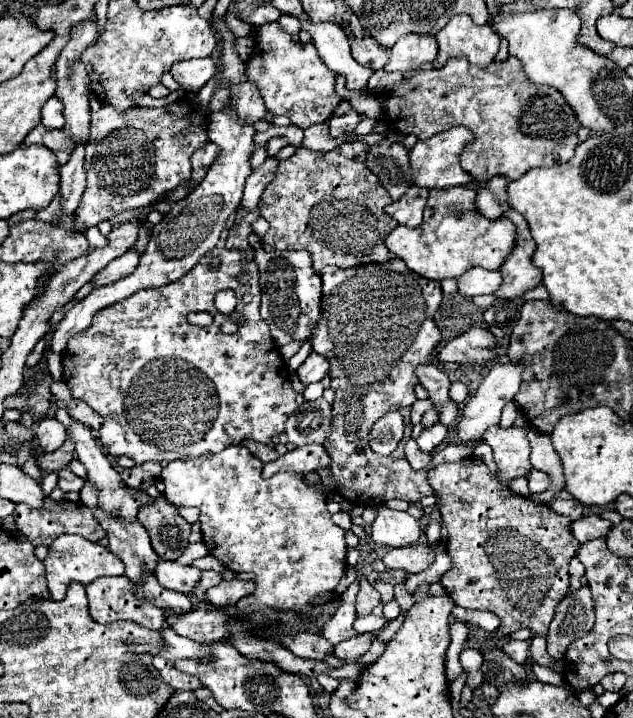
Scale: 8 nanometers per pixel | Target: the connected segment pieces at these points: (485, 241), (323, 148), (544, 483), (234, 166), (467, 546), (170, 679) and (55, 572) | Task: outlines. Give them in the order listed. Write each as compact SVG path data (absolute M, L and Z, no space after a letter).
M454 186L454 188L444 188L444 190L430 190L428 196L428 204L424 208L424 222L418 228L404 228L398 226L394 228L388 238L384 240L388 250L398 256L400 260L406 262L406 266L428 278L428 280L444 280L444 278L458 278L462 276L468 268L480 266L484 270L500 270L500 266L506 262L506 256L512 252L514 248L514 224L506 218L502 220L488 220L486 216L482 216L476 208L474 208L474 188L470 186Z
M328 122L316 124L316 126L310 126L304 130L304 142L300 144L302 148L308 148L308 150L318 150L318 152L328 152L332 148L338 148L340 144L344 142L352 142L356 140L356 136L342 136L342 138L332 138L329 133Z
M532 470L532 472L528 474L528 488L530 488L530 492L540 494L540 492L544 492L548 486L550 486L550 476L546 476L546 472Z
M231 93L228 99L229 104L225 109L210 112L210 116L208 116L210 118L208 136L214 144L218 144L222 148L222 152L214 160L214 164L210 166L202 184L198 184L198 188L194 188L194 192L190 192L188 198L180 200L178 204L172 204L172 210L164 216L164 220L154 226L148 248L140 256L140 264L130 276L126 276L114 284L94 288L82 302L74 304L72 310L66 312L66 316L58 324L56 332L52 334L52 350L50 352L60 354L66 348L68 338L76 332L84 332L90 326L90 322L98 310L102 310L110 304L116 304L118 300L124 300L126 296L130 296L142 288L160 288L164 284L180 280L188 270L192 270L200 262L202 256L206 256L206 252L210 252L216 246L228 216L232 212L236 212L236 208L242 200L244 182L252 172L248 160L252 156L253 138L256 134L253 125L241 125L236 121L236 111L230 104Z
M474 456L428 470L428 482L438 498L442 522L448 528L446 548L452 558L452 568L442 576L446 594L462 608L498 614L502 618L500 628L494 632L498 640L508 638L518 628L528 628L534 636L546 636L556 606L568 594L568 566L580 548L580 542L570 532L572 520L556 514L546 504L514 494L494 478L480 458Z
M154 656L154 666L156 666L156 670L160 672L160 676L162 676L174 690L180 690L180 692L182 692L182 690L190 690L190 692L194 692L194 690L198 690L198 688L202 686L194 676L188 676L188 674L176 670L176 668L174 668L174 662L164 660L162 656Z
M76 534L58 536L48 548L48 558L44 560L44 566L46 566L48 590L50 590L52 600L64 600L70 582L80 582L86 586L100 576L122 576L124 574L124 564L116 554L112 554L106 546L100 546Z

